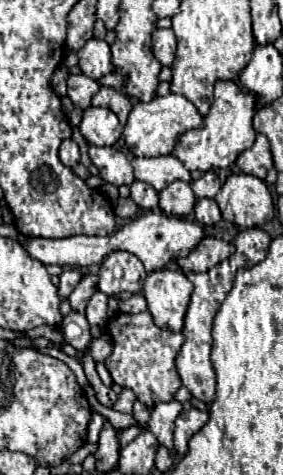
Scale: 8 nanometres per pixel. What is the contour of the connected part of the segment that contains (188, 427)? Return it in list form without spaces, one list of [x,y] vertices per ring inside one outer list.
[[[189,408],[189,410],[183,410],[177,420],[175,420],[175,450],[183,456],[187,452],[187,442],[189,438],[199,432],[205,422],[209,420],[209,414],[207,412],[201,412],[197,408]]]

